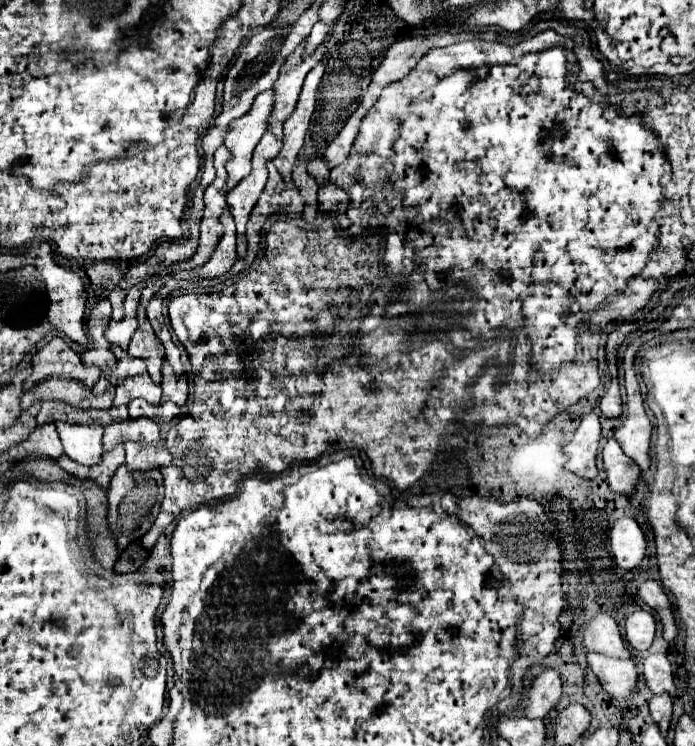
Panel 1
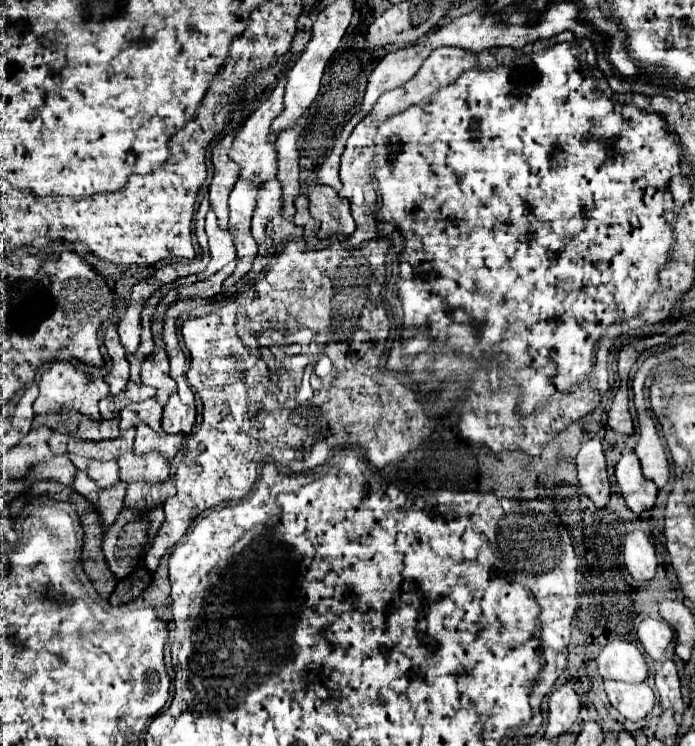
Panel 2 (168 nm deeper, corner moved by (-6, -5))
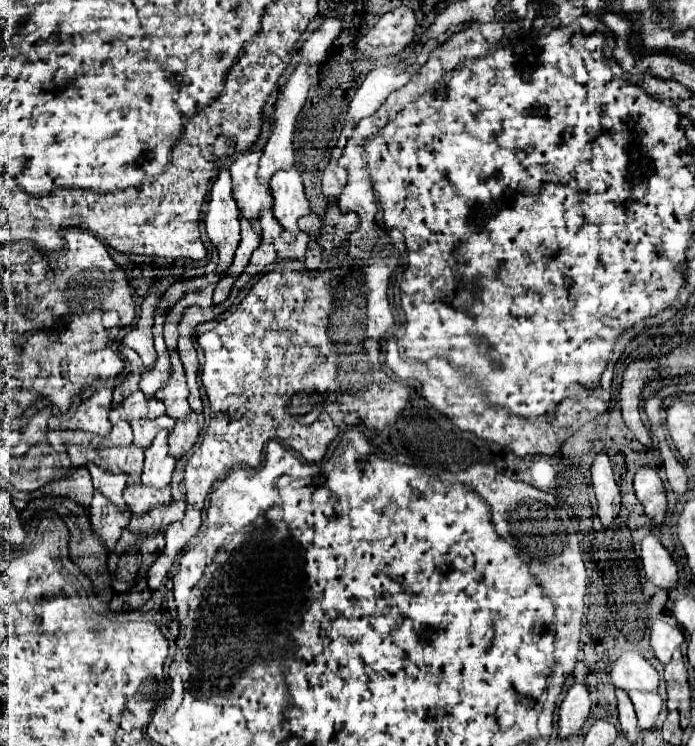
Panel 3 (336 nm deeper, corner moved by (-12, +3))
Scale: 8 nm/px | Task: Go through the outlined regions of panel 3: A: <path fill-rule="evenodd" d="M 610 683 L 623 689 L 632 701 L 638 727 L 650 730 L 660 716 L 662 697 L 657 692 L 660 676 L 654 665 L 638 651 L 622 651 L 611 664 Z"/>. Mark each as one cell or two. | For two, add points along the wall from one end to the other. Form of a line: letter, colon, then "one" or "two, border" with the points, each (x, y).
A: two, border (627, 692), (631, 689), (656, 692)

